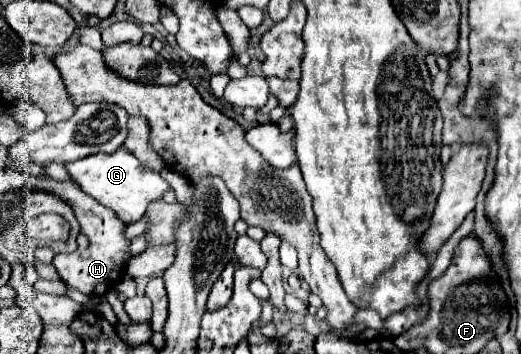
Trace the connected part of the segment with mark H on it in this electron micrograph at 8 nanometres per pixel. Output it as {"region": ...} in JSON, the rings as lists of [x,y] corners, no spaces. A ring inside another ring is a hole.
{"region":[[[36,179],[34,185],[38,189],[48,189],[74,209],[74,214],[80,225],[80,232],[90,239],[90,247],[84,251],[74,251],[74,253],[56,253],[54,257],[54,267],[60,275],[60,279],[72,287],[78,289],[84,295],[90,297],[100,297],[106,295],[118,277],[122,275],[128,259],[130,259],[130,241],[124,237],[126,225],[104,205],[100,205],[96,199],[88,197],[76,183],[70,181],[48,181],[48,179]]]}

